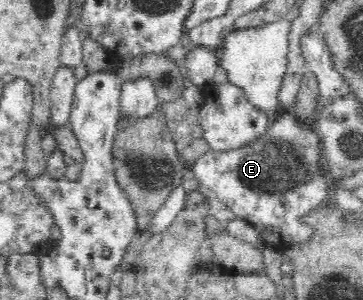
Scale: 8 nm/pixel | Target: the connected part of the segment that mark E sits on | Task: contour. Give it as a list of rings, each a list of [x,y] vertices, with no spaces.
[[[284,111],[272,119],[266,132],[252,144],[243,146],[241,149],[222,152],[211,148],[203,156],[196,159],[190,170],[196,177],[195,181],[214,192],[238,219],[243,219],[256,229],[264,228],[264,230],[257,231],[267,246],[284,247],[282,224],[286,222],[288,210],[298,210],[302,206],[316,208],[320,204],[320,200],[324,200],[324,196],[328,196],[328,188],[302,188],[302,182],[312,182],[312,178],[324,180],[327,177],[325,170],[330,170],[330,167],[324,161],[324,156],[320,151],[319,136],[313,127],[306,127],[300,121],[296,121],[290,111]]]

